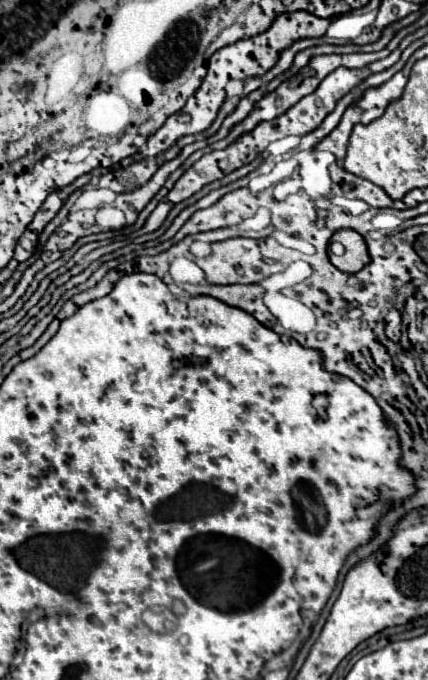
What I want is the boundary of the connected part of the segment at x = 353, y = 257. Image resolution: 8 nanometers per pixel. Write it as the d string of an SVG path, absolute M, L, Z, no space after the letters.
M337 230L331 240L337 240L337 242L341 242L345 246L343 256L335 256L333 252L329 252L331 264L335 268L339 268L341 272L355 274L357 270L361 270L361 266L369 264L369 254L365 250L365 240L355 230Z

